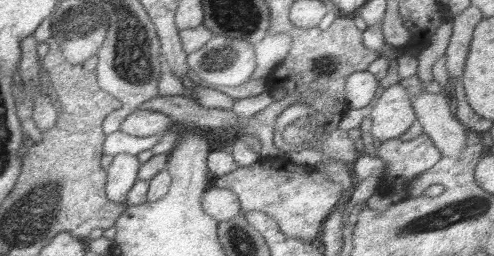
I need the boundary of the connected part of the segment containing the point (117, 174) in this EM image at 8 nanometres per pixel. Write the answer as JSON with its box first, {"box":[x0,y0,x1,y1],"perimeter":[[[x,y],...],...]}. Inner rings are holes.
{"box":[105,154,141,202],"perimeter":[[[127,154],[113,156],[113,162],[107,168],[105,196],[113,202],[125,202],[127,192],[139,180],[139,168],[141,164],[137,162],[137,156],[127,156]]]}

